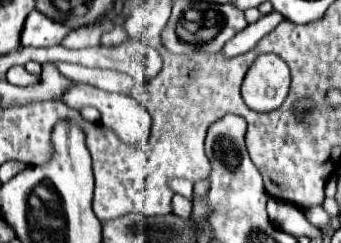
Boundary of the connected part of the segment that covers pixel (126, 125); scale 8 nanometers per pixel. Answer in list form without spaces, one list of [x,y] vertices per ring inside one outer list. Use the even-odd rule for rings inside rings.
[[[79,84],[79,86],[73,86],[67,94],[63,94],[61,100],[63,100],[67,106],[75,108],[75,110],[81,110],[81,108],[85,108],[85,106],[95,106],[95,108],[101,112],[101,122],[103,122],[107,128],[111,128],[121,142],[137,144],[137,142],[141,142],[141,140],[147,140],[149,134],[151,134],[151,116],[149,116],[149,112],[147,112],[139,102],[135,102],[135,100],[129,98],[129,96],[111,94],[111,92],[93,88],[93,86]]]

